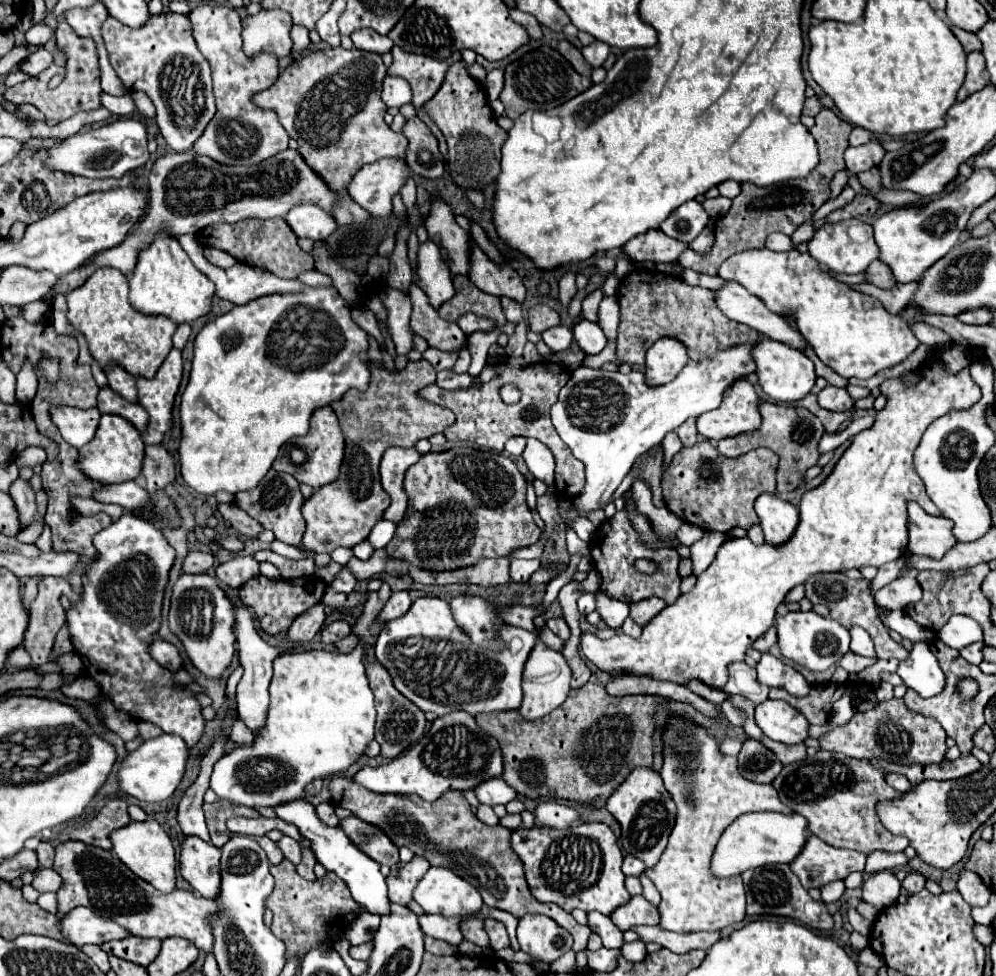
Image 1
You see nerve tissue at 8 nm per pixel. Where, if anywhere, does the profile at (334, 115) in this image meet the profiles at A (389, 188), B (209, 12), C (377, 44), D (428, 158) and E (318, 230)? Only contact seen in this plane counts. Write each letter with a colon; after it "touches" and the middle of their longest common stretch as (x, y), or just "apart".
A: touches (359, 170)
B: touches (270, 109)
C: touches (367, 50)
D: touches (407, 143)
E: touches (334, 219)

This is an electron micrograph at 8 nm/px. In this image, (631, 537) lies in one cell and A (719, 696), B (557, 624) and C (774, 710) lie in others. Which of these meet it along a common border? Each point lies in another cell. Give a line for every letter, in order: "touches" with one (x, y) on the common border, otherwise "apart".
A: apart
B: apart
C: apart

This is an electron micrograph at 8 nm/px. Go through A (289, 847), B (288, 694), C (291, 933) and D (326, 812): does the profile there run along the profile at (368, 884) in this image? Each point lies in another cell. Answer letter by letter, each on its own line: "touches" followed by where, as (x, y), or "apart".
A: touches (309, 841)
B: touches (289, 801)
C: touches (348, 889)
D: touches (322, 821)

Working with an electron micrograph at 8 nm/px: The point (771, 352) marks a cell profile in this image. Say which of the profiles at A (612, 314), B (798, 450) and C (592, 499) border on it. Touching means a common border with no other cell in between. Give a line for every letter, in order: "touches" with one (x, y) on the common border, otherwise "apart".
A: apart
B: touches (779, 402)
C: touches (752, 358)

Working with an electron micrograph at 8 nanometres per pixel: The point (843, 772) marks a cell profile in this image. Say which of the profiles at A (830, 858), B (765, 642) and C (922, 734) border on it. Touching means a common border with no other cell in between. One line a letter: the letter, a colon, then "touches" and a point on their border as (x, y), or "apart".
A: touches (837, 846)
B: apart
C: touches (844, 754)

